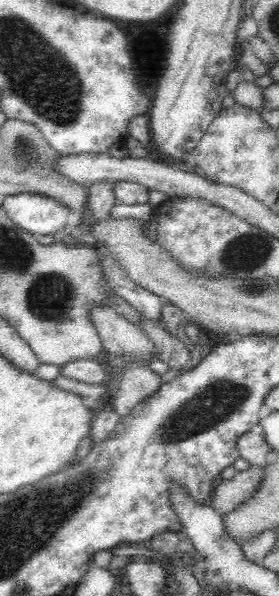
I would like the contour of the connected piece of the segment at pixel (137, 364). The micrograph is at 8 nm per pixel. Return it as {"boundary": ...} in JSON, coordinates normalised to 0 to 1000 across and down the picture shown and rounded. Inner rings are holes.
{"boundary":[[[337,517],[323,534],[337,537],[344,552],[351,552],[358,565],[366,565],[369,587],[419,597],[419,601],[434,601],[434,607],[441,607],[423,636],[401,644],[394,666],[409,688],[430,700],[444,701],[452,695],[473,691],[491,674],[559,658],[573,651],[573,644],[581,644],[577,628],[538,616],[545,597],[556,594],[556,577],[502,547],[430,530],[416,520]]]}

